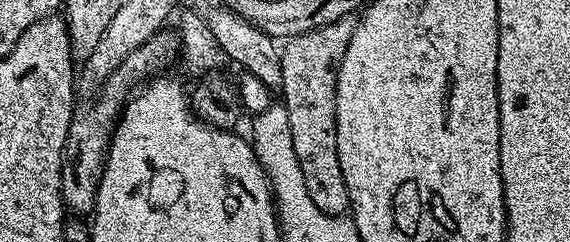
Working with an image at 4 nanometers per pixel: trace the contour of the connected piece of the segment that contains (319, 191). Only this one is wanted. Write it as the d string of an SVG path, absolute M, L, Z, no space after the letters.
M343 17L338 23L318 27L318 31L306 31L306 35L287 38L280 50L282 108L290 119L292 150L298 155L298 167L302 167L306 195L310 195L318 211L335 217L347 214L350 209L346 179L342 179L342 163L338 163L336 84L342 55L346 55L346 47L350 47L355 30L356 21L352 17Z

